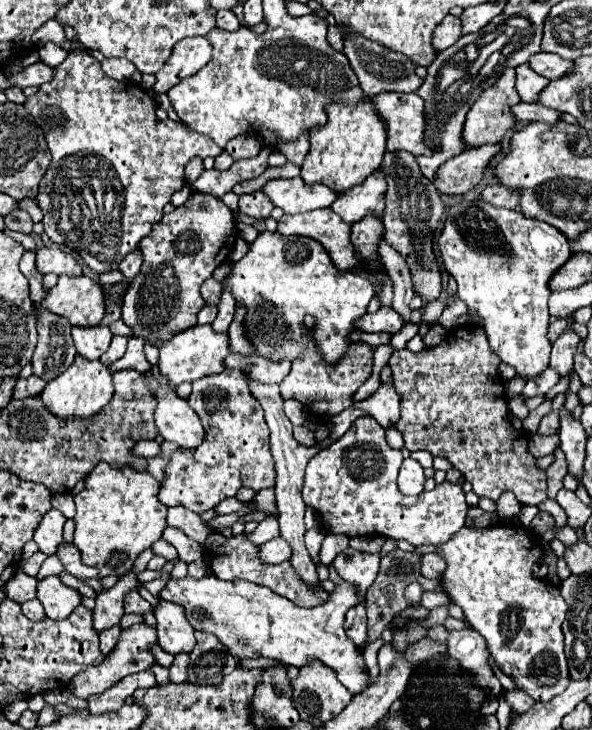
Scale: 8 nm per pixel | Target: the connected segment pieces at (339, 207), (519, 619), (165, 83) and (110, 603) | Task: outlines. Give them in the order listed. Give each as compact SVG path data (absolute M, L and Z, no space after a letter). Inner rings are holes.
M376 171L362 183L362 187L354 187L346 191L346 195L340 195L332 211L338 213L346 223L354 223L366 215L366 211L378 211L378 215L384 213L384 195L386 195L386 175L384 171Z
M496 523L486 529L462 527L446 543L436 545L438 553L446 561L446 571L442 575L442 589L448 593L450 601L458 603L470 625L486 639L488 651L496 667L514 677L518 689L526 691L534 701L550 701L552 697L566 691L570 679L566 655L564 655L564 635L562 623L568 613L568 605L560 595L560 587L534 575L536 561L542 559L542 545L538 537L516 523Z
M188 37L176 43L164 67L156 73L154 91L166 93L170 87L180 83L184 77L194 75L200 67L210 61L212 47L206 37Z
M128 571L126 575L122 575L118 579L118 583L114 587L110 587L108 591L98 593L96 597L96 607L94 607L94 627L98 631L104 631L106 627L118 623L124 615L124 595L128 591L138 589L138 579L136 579L136 571Z

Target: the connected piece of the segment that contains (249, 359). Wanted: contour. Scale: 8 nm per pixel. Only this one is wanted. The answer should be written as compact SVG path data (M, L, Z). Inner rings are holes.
M230 351L230 355L224 357L224 365L228 369L240 369L244 371L252 381L266 383L266 385L278 385L290 371L290 363L272 363L268 359L262 359L260 355L238 355Z

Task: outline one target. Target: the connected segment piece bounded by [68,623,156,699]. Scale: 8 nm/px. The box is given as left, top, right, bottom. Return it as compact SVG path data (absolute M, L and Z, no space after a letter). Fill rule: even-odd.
M142 623L138 627L132 627L128 631L122 629L122 635L120 635L116 647L104 657L102 663L92 665L92 667L86 667L84 671L80 671L70 681L70 685L68 685L70 693L74 697L78 697L78 699L90 699L96 693L104 693L108 687L112 687L114 683L118 683L126 675L132 675L132 673L138 673L138 671L148 669L150 667L150 659L154 659L154 655L150 653L150 645L152 643L156 643L156 629L154 627L148 627L146 623Z

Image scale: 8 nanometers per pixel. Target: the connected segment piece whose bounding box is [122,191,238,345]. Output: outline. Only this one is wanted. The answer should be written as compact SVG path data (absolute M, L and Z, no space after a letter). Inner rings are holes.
M192 191L182 207L164 215L162 223L142 239L142 269L134 283L128 285L122 305L122 319L130 325L136 337L144 337L150 345L166 341L176 331L196 325L198 311L206 305L200 295L200 285L212 271L224 263L238 239L236 225L232 223L232 209L208 193Z

